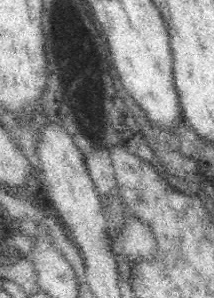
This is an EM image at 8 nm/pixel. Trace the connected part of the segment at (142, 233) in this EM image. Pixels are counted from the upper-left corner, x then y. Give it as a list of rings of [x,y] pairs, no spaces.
[[[135,217],[126,218],[119,240],[113,240],[113,248],[117,260],[128,264],[130,260],[153,259],[155,237],[147,225],[137,221]]]

